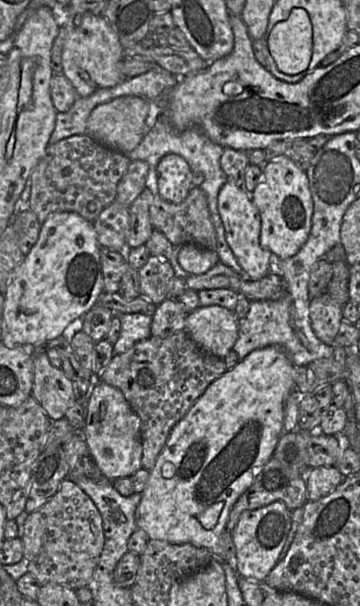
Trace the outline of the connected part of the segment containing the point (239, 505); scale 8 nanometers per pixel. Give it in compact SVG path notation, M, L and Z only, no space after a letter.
M271 457L254 478L252 485L238 498L230 510L226 531L232 532L240 515L246 510L255 510L275 501L283 502L292 511L303 507L308 501L305 476L285 468L277 459Z

